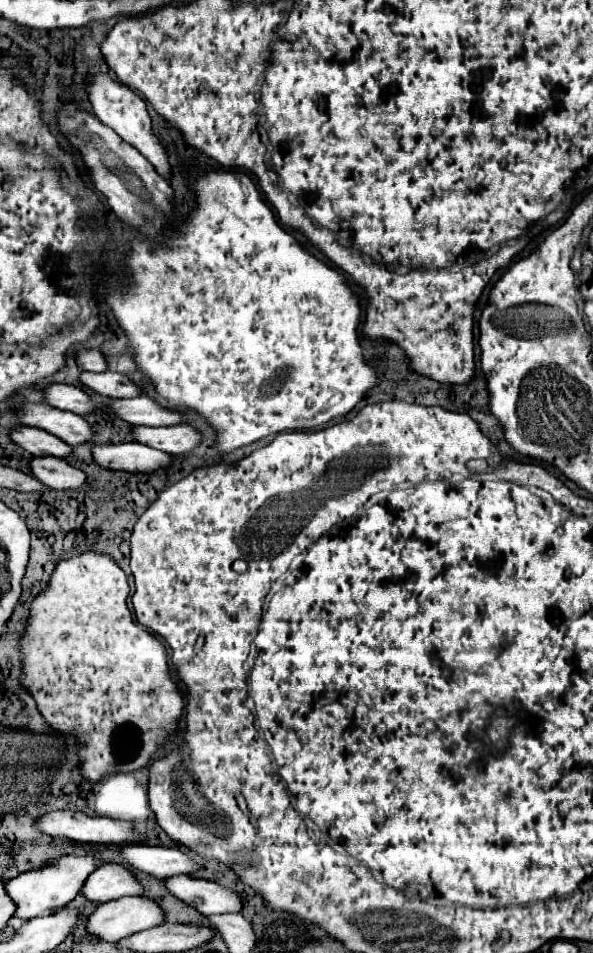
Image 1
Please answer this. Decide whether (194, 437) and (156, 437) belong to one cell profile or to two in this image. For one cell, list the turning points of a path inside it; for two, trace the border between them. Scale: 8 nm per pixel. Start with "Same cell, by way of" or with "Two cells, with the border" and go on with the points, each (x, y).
Same cell, by way of (175, 437)

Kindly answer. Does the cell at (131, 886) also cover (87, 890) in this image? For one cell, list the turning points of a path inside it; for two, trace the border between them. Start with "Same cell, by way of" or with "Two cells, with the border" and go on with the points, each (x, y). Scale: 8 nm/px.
Same cell, by way of (109, 890)

